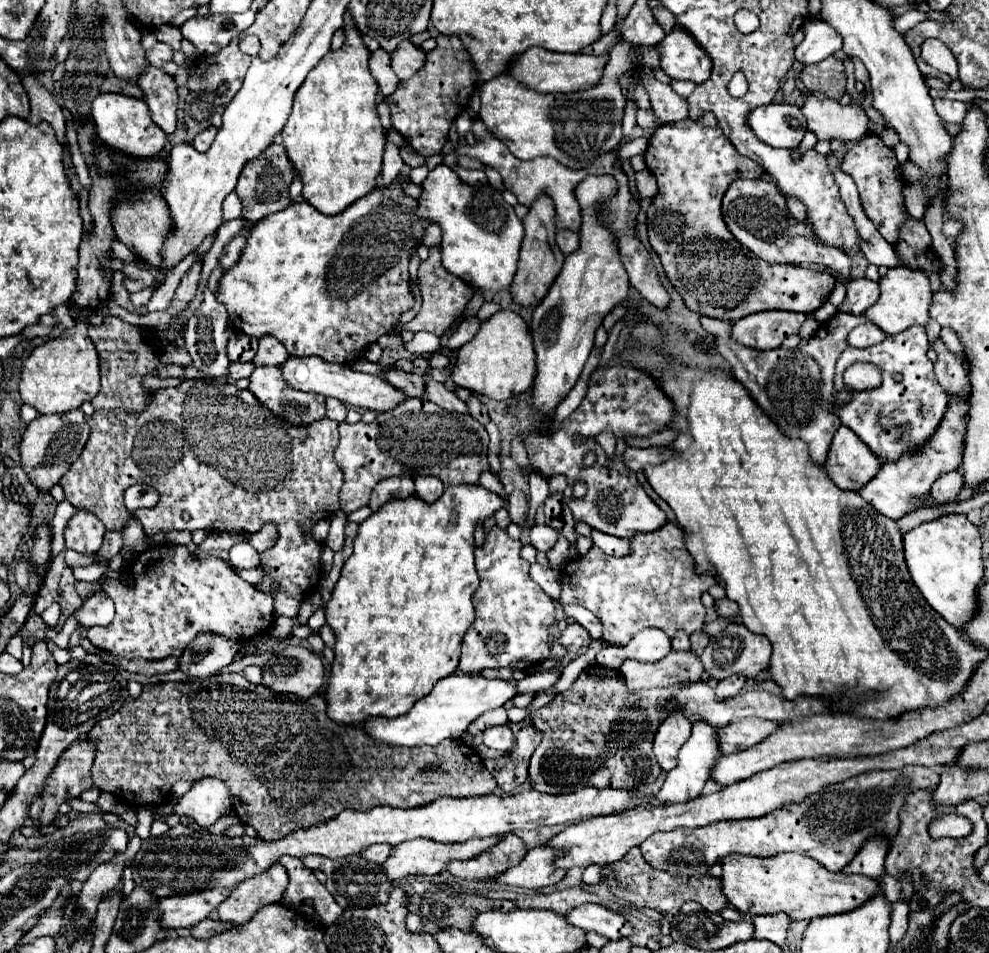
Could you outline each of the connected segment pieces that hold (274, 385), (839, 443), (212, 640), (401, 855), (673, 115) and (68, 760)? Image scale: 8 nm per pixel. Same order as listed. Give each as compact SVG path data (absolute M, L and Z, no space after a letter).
M255 367L255 371L249 377L249 391L257 397L257 401L261 405L265 405L271 413L287 419L291 425L297 427L307 427L315 421L321 421L325 417L325 397L323 395L315 395L315 393L301 393L291 389L283 377L279 367Z
M841 425L829 447L825 471L829 479L841 487L857 491L863 483L871 481L881 463L871 455L869 447L845 425Z
M197 635L191 647L179 657L179 671L183 671L187 679L209 679L233 661L239 647L241 643L231 643L231 639L219 635Z
M497 837L469 839L463 843L435 843L433 839L413 839L413 841L399 843L391 849L391 855L383 863L383 871L385 871L387 879L397 881L397 883L411 877L411 875L435 875L435 873L445 871L447 863L451 859L471 859L471 857L479 855L479 851L487 851L487 847L491 847L495 843L497 843Z
M649 71L643 73L643 79L645 79L645 89L647 89L647 93L649 93L651 107L653 107L655 119L657 119L657 127L655 127L655 129L643 131L643 137L645 137L645 139L651 139L653 133L655 133L659 127L663 127L665 123L685 119L685 117L689 115L689 103L687 103L685 97L677 95L669 85L659 83Z
M75 741L55 765L55 771L47 777L47 787L43 787L37 801L31 805L31 819L37 819L47 805L53 805L53 813L59 813L59 805L67 803L73 797L79 797L83 791L91 789L91 763L95 759L95 747L87 741Z

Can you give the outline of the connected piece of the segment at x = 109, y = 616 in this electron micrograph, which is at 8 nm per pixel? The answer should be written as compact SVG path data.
M95 593L83 603L81 609L73 613L73 617L81 629L93 625L109 625L113 621L113 601L103 593Z

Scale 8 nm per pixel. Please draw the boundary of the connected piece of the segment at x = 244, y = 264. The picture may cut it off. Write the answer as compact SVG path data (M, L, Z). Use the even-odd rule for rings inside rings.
M399 175L391 185L381 185L375 187L371 193L367 193L365 197L361 197L359 201L355 201L353 205L349 205L345 211L337 213L337 215L323 215L321 211L317 211L311 203L301 201L301 203L291 203L287 209L267 215L265 219L261 219L259 223L255 223L249 231L247 237L247 245L241 253L241 259L237 261L235 267L231 267L229 271L223 273L221 281L219 281L219 295L217 299L227 307L227 313L231 315L231 323L239 327L239 331L259 339L263 335L275 335L285 349L289 351L289 355L297 355L297 357L307 357L307 355L319 355L329 363L341 363L341 365L351 365L353 361L357 361L361 357L361 353L365 351L365 347L373 341L377 341L381 335L385 335L387 331L391 331L399 319L399 315L407 309L413 307L415 299L413 293L409 289L409 273L407 273L407 265L409 265L409 255L411 251L417 251L417 247L421 245L421 237L429 225L427 219L421 219L415 211L419 207L419 201L409 197L403 189L405 179Z

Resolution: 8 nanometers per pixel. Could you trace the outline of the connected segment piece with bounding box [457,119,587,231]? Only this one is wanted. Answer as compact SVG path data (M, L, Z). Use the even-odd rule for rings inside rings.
M475 119L473 129L471 129L475 143L469 145L467 141L459 141L457 143L457 155L467 155L467 157L475 157L481 163L493 167L495 171L501 173L503 181L505 181L505 189L511 191L519 203L523 205L531 205L531 201L535 201L541 193L547 193L553 197L555 201L555 209L557 209L557 229L573 229L579 231L579 223L581 223L581 209L579 203L575 199L575 187L587 177L587 171L573 171L565 165L561 165L559 161L555 161L552 157L535 157L534 159L521 160L515 155L511 155L511 151L507 149L507 145L497 139L495 135L491 135L491 131L487 131L485 123L479 123L479 119Z

